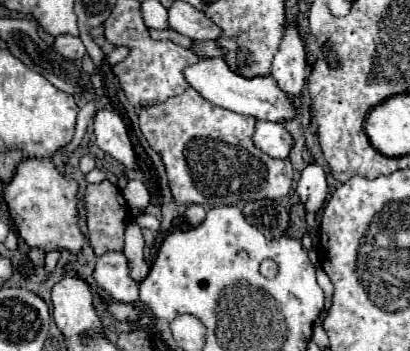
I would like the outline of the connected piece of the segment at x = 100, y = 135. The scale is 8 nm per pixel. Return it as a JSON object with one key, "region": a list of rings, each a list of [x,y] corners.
{"region":[[[99,109],[93,117],[93,131],[99,149],[121,161],[127,169],[137,169],[137,159],[123,119],[113,109]]]}

